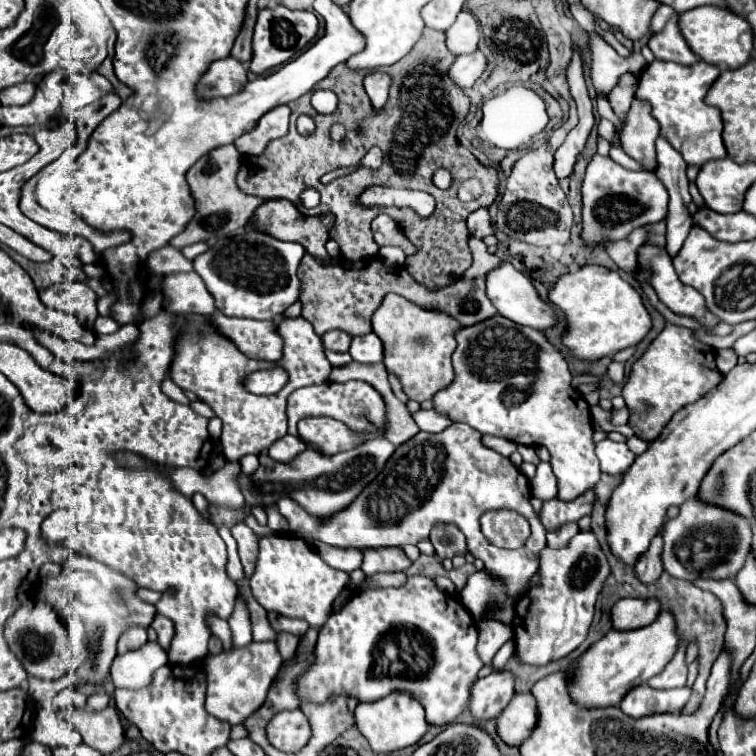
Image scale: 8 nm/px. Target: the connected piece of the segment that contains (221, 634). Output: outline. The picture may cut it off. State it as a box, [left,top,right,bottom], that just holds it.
[211,617,233,653]

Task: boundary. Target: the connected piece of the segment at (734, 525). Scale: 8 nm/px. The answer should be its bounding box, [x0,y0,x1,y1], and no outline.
[663,495,751,581]

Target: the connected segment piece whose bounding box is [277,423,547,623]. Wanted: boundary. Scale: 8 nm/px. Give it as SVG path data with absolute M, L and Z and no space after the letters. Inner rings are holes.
M453 423L441 433L419 431L417 437L397 447L385 469L373 479L369 487L343 511L335 513L325 521L317 521L293 499L277 501L277 509L289 521L291 533L305 541L323 541L337 547L401 547L405 543L417 545L429 537L435 523L457 525L465 539L467 549L473 557L485 563L485 569L501 577L507 583L509 599L505 609L493 611L487 619L509 623L513 619L513 595L529 581L539 569L539 555L545 549L545 529L537 519L529 503L527 477L501 453L483 445L483 435L465 423ZM491 509L513 509L525 515L531 523L531 547L521 549L499 549L491 545L479 527L479 517Z

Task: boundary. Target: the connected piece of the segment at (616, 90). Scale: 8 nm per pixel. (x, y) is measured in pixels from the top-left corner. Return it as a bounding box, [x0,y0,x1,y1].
[609,73,637,137]

